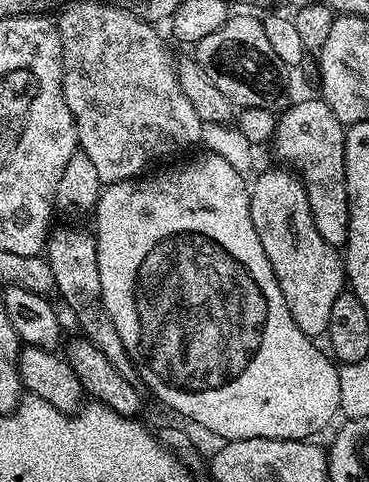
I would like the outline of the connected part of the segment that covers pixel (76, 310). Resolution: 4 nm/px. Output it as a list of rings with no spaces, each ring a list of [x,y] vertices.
[[[57,229],[48,236],[45,246],[45,258],[52,271],[54,292],[60,293],[64,303],[71,308],[71,313],[79,324],[78,332],[92,341],[112,363],[120,367],[126,366],[129,361],[127,351],[103,306],[101,271],[97,267],[94,236],[83,229]]]

